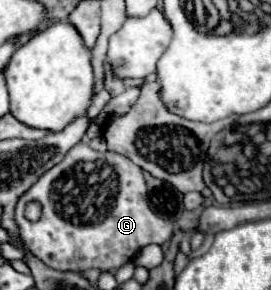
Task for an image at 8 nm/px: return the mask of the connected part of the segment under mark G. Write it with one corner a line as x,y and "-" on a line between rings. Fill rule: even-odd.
80,141
74,145
64,161
48,169
40,181
28,189
16,203
16,225
20,231
20,237
24,241
24,247
40,257
48,267
60,269
60,271
86,271
86,269
102,269
102,271
114,271
120,265
128,263
144,245
158,243
164,245
174,235
174,225
168,219
158,217
148,207
148,195
146,195
146,181
142,175
142,169
128,161
128,157
120,153
98,153
88,147
86,141
-
36,199
42,203
42,217
36,223
30,223
22,217
22,209
26,201

